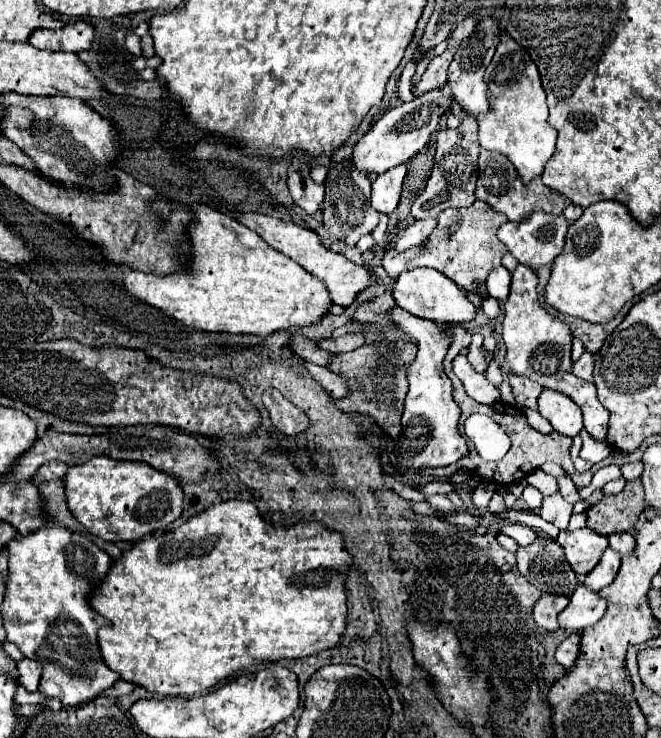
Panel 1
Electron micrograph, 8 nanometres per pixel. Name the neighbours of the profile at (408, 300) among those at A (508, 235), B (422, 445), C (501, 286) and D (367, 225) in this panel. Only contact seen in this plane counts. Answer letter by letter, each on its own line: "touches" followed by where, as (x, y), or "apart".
A: apart
B: touches (424, 318)
C: apart
D: apart

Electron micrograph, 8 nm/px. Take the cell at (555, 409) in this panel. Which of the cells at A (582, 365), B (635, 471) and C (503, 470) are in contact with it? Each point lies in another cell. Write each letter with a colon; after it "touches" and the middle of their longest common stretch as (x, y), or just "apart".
A: apart
B: apart
C: touches (562, 434)

